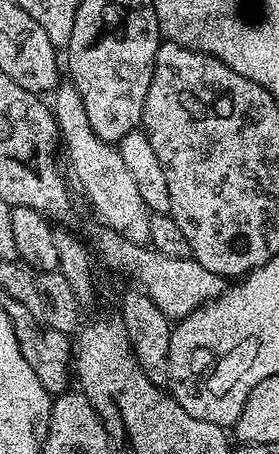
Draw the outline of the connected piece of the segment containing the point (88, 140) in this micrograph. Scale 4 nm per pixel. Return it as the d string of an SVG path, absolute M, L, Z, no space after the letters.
M62 81L52 91L51 107L60 130L60 145L69 149L73 174L81 181L94 212L105 221L102 223L108 229L114 230L119 236L135 243L148 243L151 211L147 204L143 204L143 196L139 196L139 187L135 185L127 164L123 164L120 149L114 143L104 142L99 140L99 136L95 136L95 128L91 128L91 120L87 120L87 108L83 108L83 96L79 96L72 81Z

